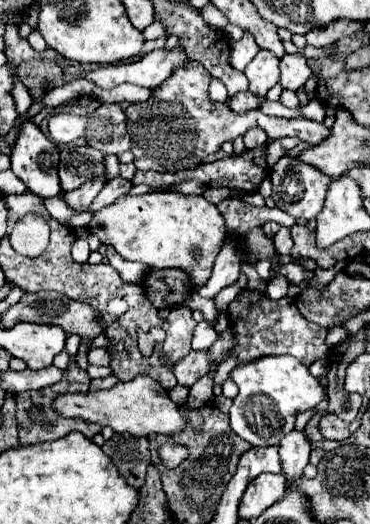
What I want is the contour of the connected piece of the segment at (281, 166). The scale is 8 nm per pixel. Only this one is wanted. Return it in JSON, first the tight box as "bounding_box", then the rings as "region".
{"bounding_box":[269,155,331,221],"region":[[[285,155],[271,167],[269,177],[271,177],[271,187],[273,187],[271,199],[273,199],[275,207],[279,207],[281,211],[287,211],[289,215],[297,215],[297,219],[309,221],[309,219],[317,217],[317,213],[323,209],[331,177],[327,177],[313,165],[299,161],[295,155]]]}

